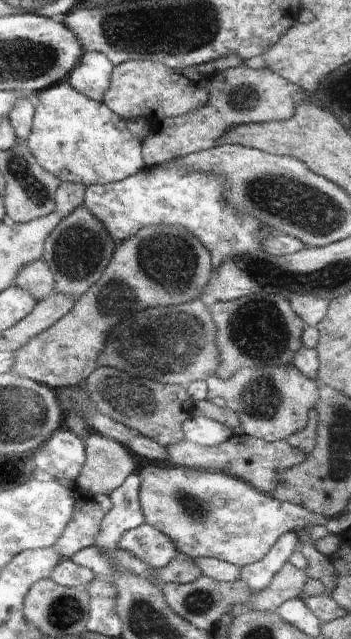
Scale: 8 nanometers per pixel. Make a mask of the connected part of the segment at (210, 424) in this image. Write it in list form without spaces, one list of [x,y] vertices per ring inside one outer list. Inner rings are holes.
[[[194,414],[182,423],[184,440],[199,446],[212,447],[226,441],[235,433],[231,427],[226,427],[214,419]]]

